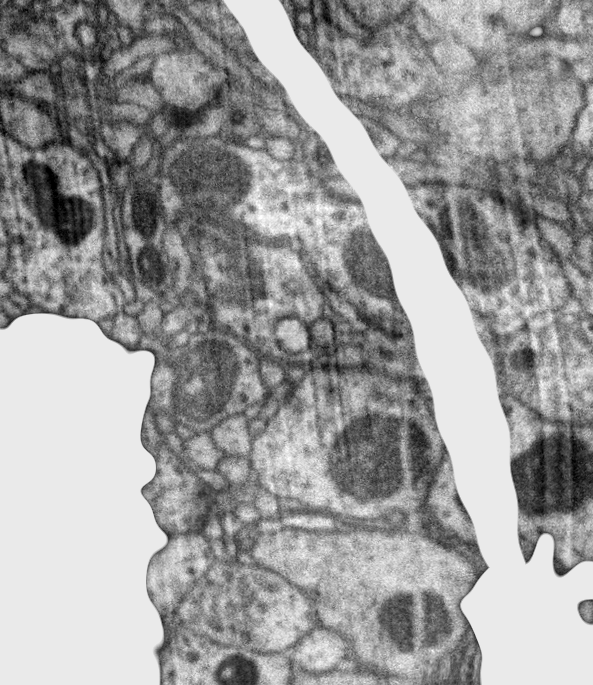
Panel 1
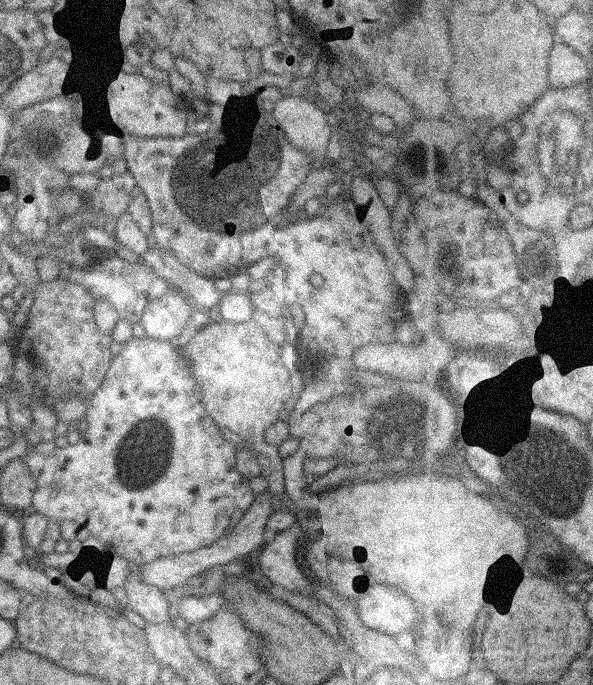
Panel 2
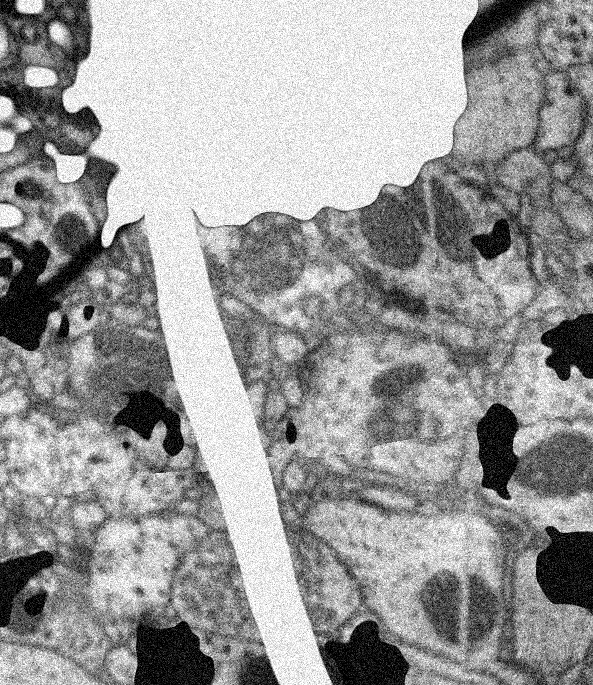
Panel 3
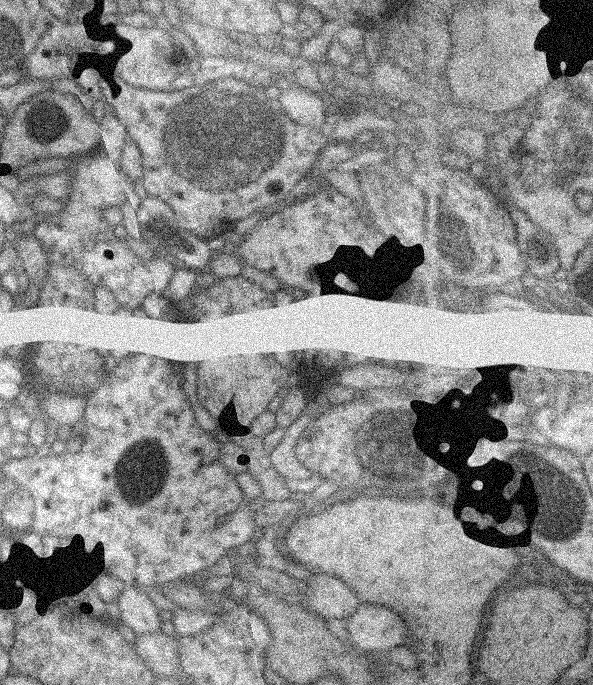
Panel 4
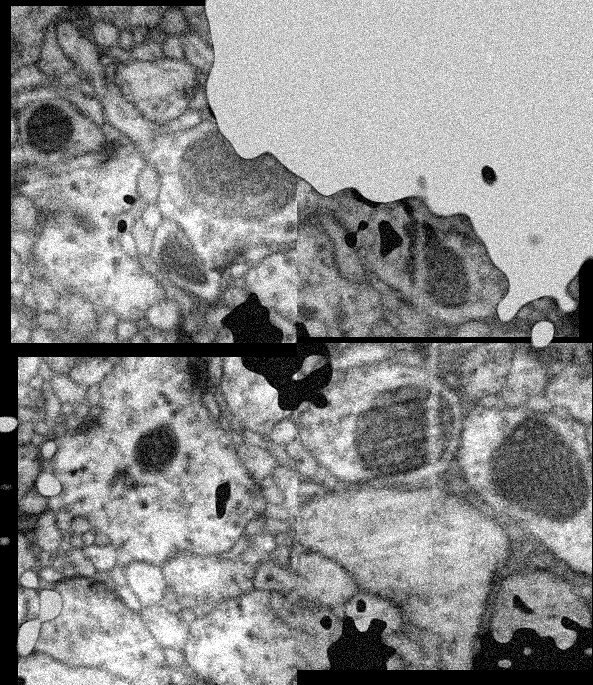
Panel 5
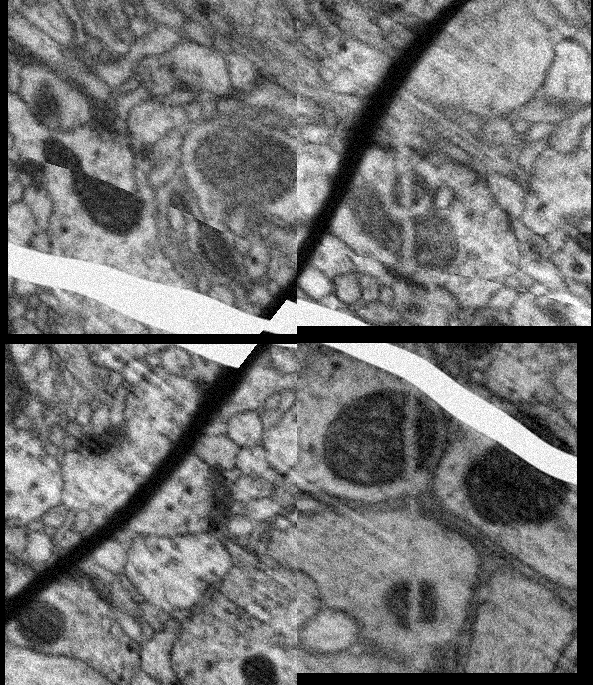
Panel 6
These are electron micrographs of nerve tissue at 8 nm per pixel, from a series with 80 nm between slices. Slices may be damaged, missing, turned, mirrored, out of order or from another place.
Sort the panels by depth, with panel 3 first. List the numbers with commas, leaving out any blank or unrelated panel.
3, 1, 6, 5, 4, 2

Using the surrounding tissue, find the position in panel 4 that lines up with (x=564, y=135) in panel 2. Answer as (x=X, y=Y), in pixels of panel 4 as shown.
(x=564, y=120)

